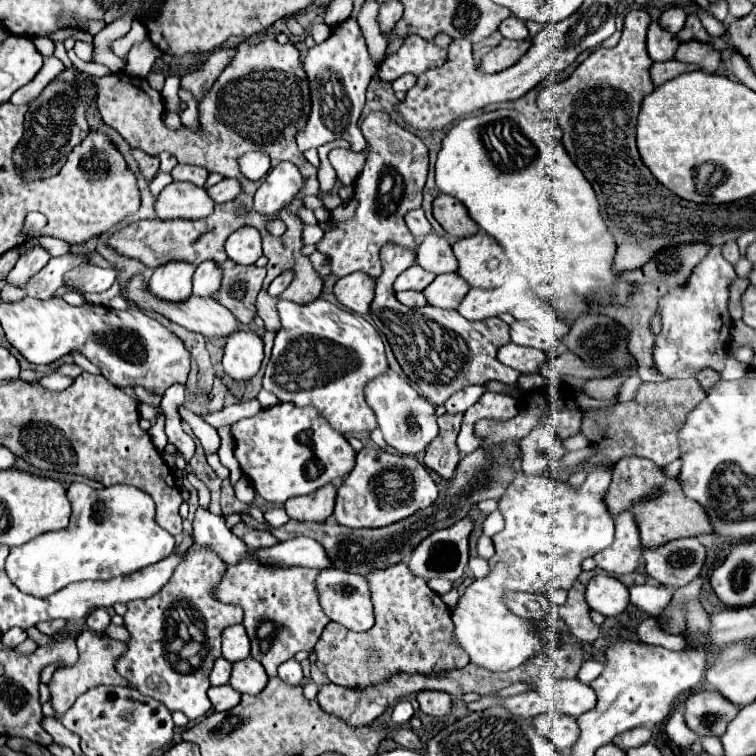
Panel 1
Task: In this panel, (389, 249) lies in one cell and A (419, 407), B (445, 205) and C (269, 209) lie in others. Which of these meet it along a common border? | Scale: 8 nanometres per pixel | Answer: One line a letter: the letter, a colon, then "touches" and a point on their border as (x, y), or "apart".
A: touches (425, 396)
B: apart
C: apart

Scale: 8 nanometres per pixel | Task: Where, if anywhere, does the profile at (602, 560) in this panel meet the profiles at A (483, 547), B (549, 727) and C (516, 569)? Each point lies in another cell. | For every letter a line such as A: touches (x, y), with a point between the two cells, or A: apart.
A: apart
B: apart
C: touches (612, 540)

